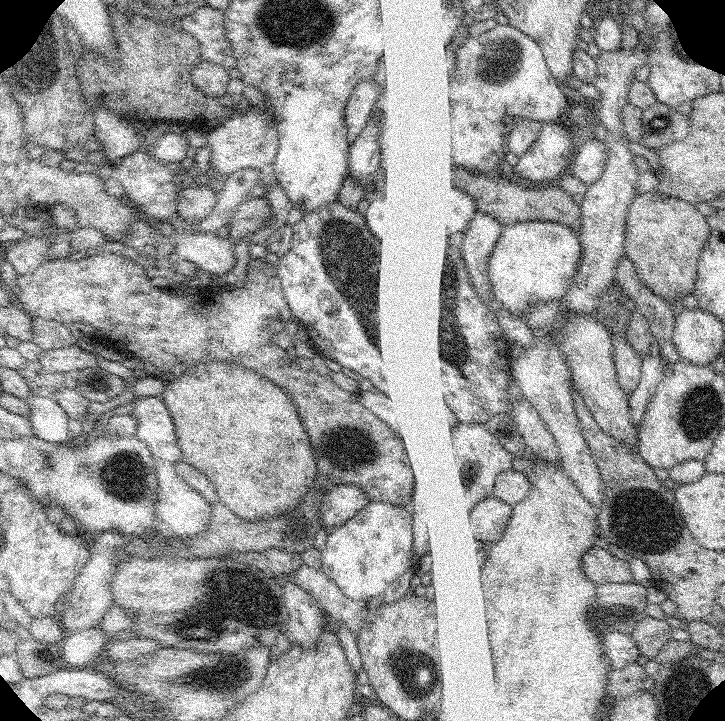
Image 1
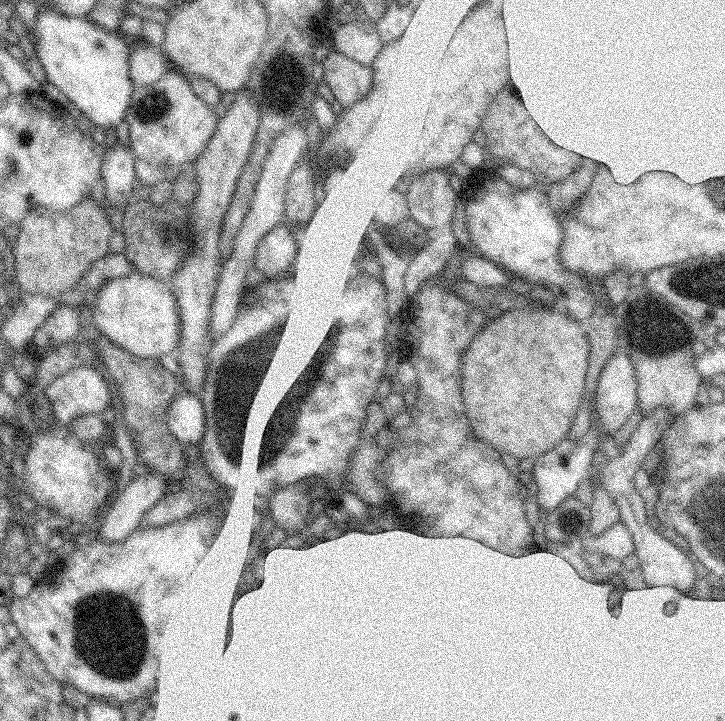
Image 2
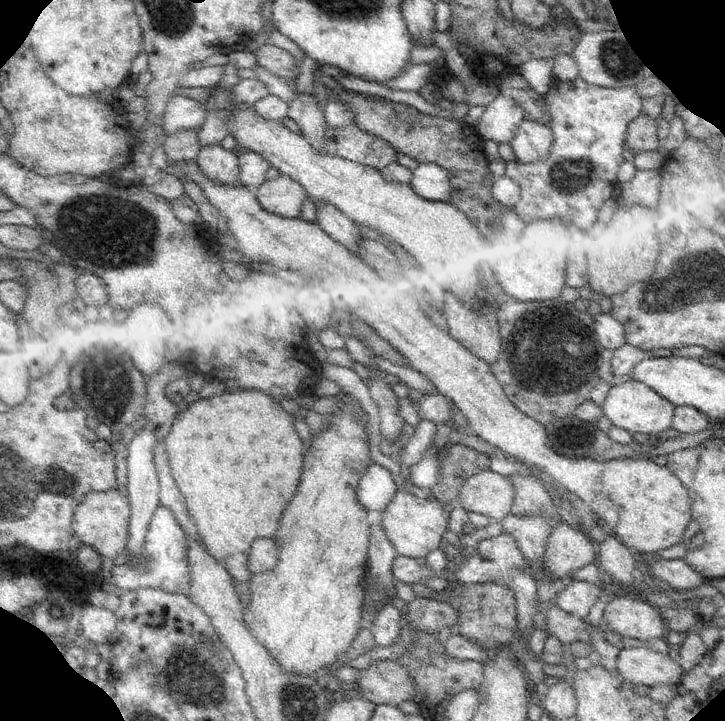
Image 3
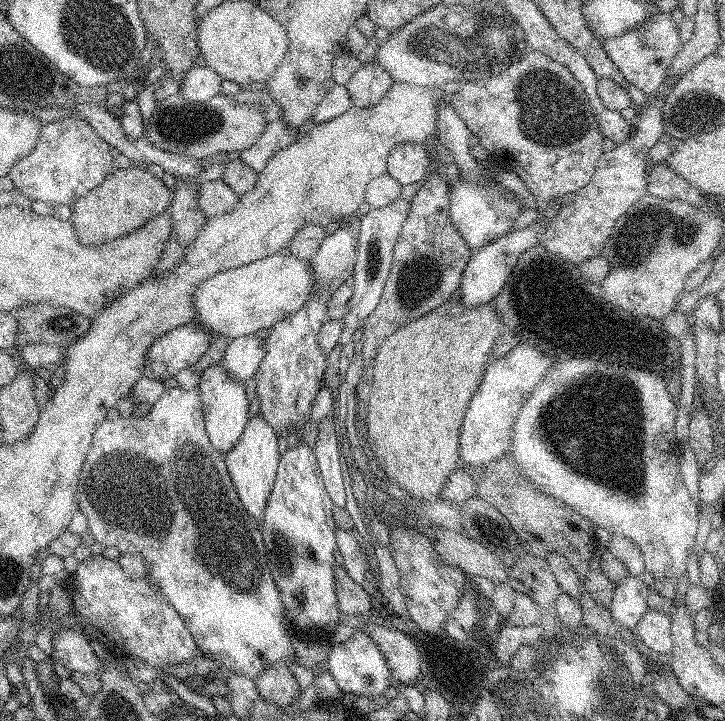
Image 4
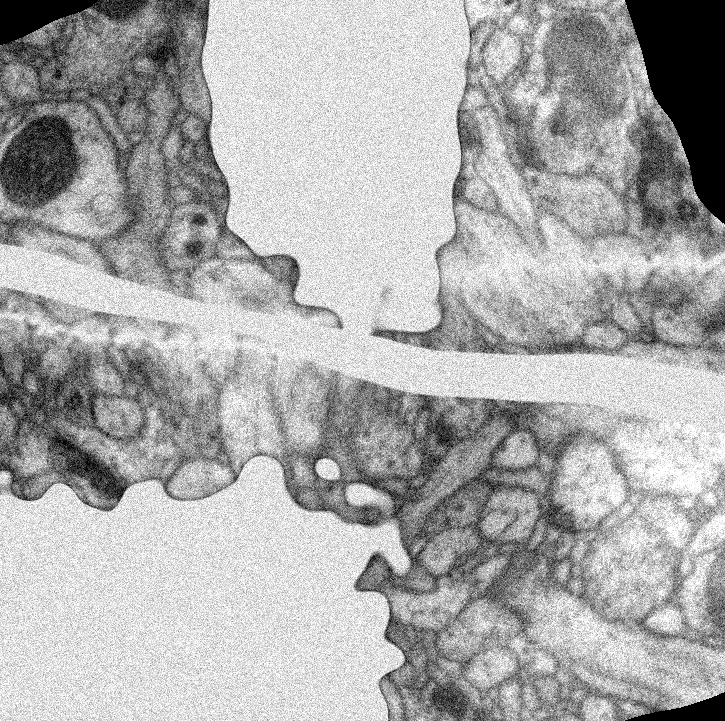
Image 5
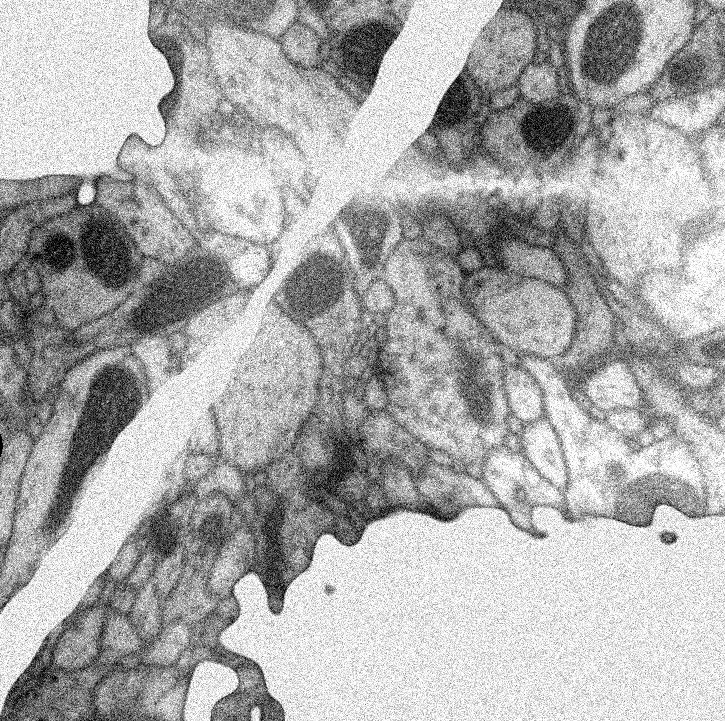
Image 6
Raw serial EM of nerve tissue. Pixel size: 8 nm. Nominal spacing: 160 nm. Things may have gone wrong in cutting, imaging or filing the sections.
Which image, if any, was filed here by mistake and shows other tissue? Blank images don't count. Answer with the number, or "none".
none

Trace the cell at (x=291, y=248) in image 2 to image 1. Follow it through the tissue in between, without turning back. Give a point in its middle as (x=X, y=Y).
(x=542, y=381)

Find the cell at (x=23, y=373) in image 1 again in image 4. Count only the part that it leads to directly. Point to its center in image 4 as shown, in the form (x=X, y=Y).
(x=535, y=581)

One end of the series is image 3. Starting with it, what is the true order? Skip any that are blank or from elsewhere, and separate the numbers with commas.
3, 5, 2, 1, 6, 4

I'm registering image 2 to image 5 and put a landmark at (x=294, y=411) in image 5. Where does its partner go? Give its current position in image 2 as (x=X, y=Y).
(x=241, y=383)

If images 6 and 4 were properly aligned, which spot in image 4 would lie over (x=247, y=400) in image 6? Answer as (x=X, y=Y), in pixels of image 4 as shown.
(x=427, y=421)

